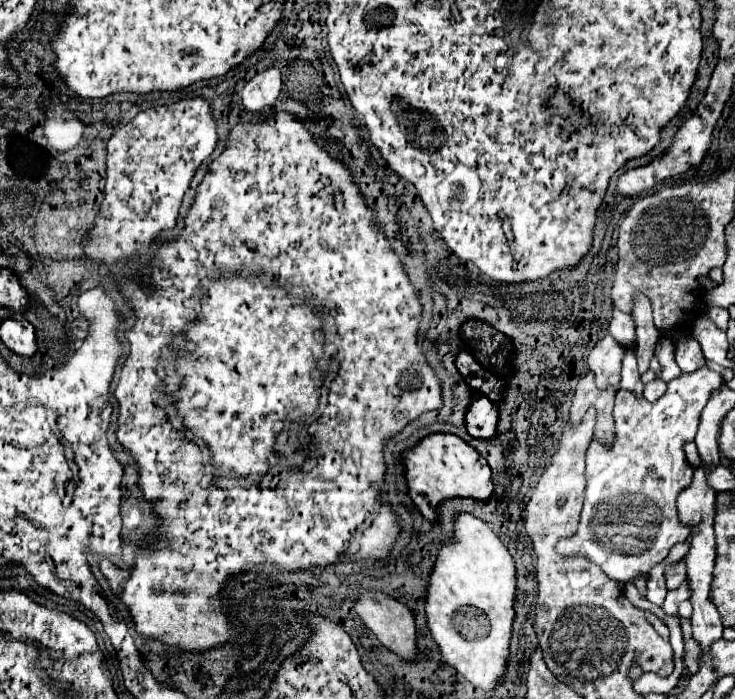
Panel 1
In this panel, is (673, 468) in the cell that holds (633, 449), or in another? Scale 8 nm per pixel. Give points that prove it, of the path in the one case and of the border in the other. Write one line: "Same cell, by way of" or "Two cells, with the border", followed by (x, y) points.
Same cell, by way of (673, 475)

